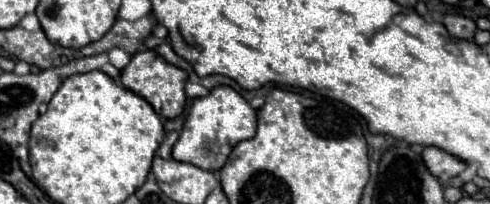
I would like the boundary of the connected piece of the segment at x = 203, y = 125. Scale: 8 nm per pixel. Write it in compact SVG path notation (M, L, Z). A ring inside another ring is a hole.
M221 85L207 97L193 101L181 135L173 147L173 159L197 165L207 171L219 171L239 141L251 139L257 131L257 111L231 87Z

